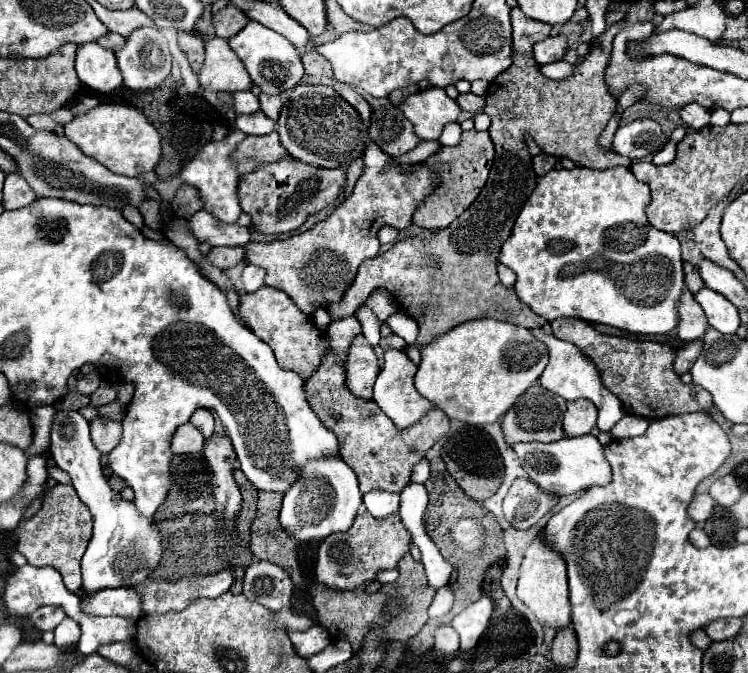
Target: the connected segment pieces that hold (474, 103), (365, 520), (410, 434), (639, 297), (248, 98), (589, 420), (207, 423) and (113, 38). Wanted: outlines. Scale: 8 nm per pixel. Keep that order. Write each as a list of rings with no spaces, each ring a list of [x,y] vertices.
[[[473,93],[459,95],[455,101],[457,101],[457,105],[459,105],[463,111],[469,111],[469,113],[483,111],[483,105],[485,105],[485,97],[477,97],[477,95],[473,95]]]
[[[363,511],[355,517],[355,523],[347,529],[347,533],[335,533],[319,545],[315,577],[319,583],[333,589],[355,589],[357,585],[373,581],[379,569],[397,567],[399,559],[409,551],[409,543],[411,535],[403,523],[399,523],[399,515],[377,519]]]
[[[353,315],[337,319],[327,327],[327,335],[331,337],[331,355],[325,357],[325,363],[305,383],[307,403],[315,411],[319,421],[337,435],[339,445],[343,447],[343,461],[355,471],[361,493],[369,493],[373,489],[401,493],[401,489],[411,481],[411,469],[421,461],[425,451],[437,439],[447,435],[449,419],[441,409],[433,409],[419,423],[399,431],[393,421],[377,407],[375,401],[357,399],[347,393],[345,369],[341,367],[341,363],[345,359],[347,347],[351,345],[351,339],[359,333],[361,325]]]
[[[575,167],[571,171],[569,169],[553,169],[547,175],[537,177],[537,187],[533,189],[531,197],[523,205],[519,217],[515,219],[515,225],[513,225],[509,239],[501,247],[501,263],[507,265],[517,275],[517,283],[513,287],[517,297],[525,305],[529,305],[529,309],[533,313],[545,317],[549,323],[553,319],[559,319],[559,317],[577,317],[577,319],[583,319],[589,323],[603,323],[603,325],[611,325],[611,327],[617,327],[617,329],[629,331],[629,333],[641,333],[641,335],[665,335],[665,333],[673,331],[679,323],[677,305],[679,305],[679,297],[681,297],[683,287],[685,287],[681,245],[679,245],[679,239],[675,235],[659,231],[653,225],[649,225],[649,221],[645,217],[647,203],[649,203],[647,183],[637,181],[627,167],[613,167],[607,171],[583,169],[583,167]]]
[[[235,91],[231,93],[231,103],[235,115],[249,115],[259,109],[259,99],[251,91]]]
[[[577,399],[573,403],[567,403],[563,429],[567,437],[579,437],[591,433],[591,429],[597,423],[597,407],[587,399]]]
[[[197,409],[193,415],[191,415],[191,423],[209,439],[213,435],[213,415],[211,411],[207,409]]]
[[[107,33],[107,35],[103,35],[97,43],[99,43],[101,47],[105,47],[105,49],[117,49],[119,45],[125,43],[125,39],[123,39],[121,35],[117,35],[117,33]]]

